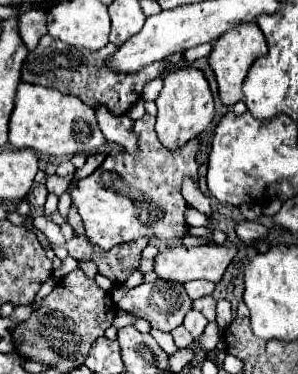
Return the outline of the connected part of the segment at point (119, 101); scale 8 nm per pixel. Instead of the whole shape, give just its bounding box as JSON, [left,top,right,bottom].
[21,34,183,116]

